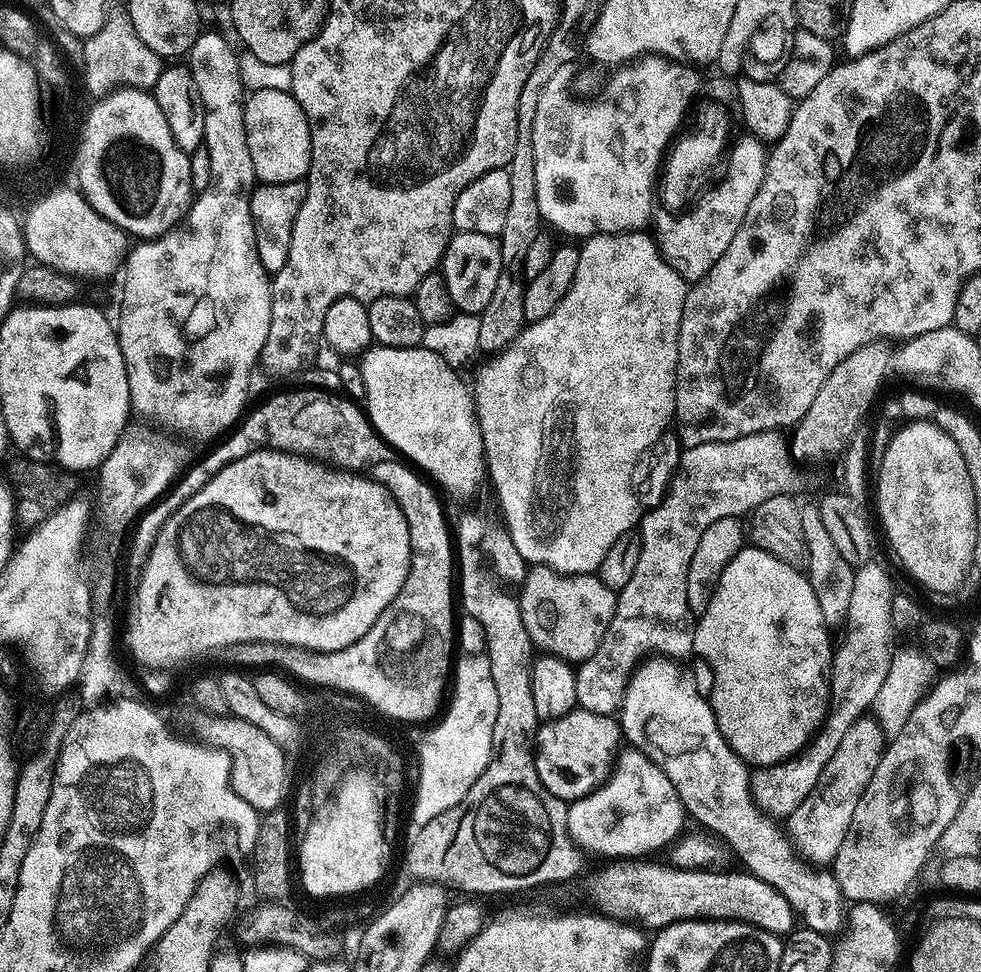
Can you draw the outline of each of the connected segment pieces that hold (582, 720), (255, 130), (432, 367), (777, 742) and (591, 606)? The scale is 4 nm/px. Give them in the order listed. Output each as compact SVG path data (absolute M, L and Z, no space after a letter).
M583 706L561 717L543 721L536 729L534 741L536 769L542 786L565 802L589 796L608 778L617 751L616 743L621 743L621 740L622 733L615 715L594 714Z
M252 92L244 102L244 125L246 146L250 146L250 162L254 162L257 181L277 184L307 177L312 157L310 126L306 122L306 114L302 114L302 106L298 106L291 92Z
M373 346L359 357L358 363L362 370L362 382L366 382L366 398L363 403L377 434L405 461L411 462L421 473L431 477L441 489L444 487L456 496L470 495L476 488L476 480L485 479L486 465L480 423L476 420L474 392L471 387L468 389L464 385L463 378L459 376L461 373L448 365L438 354L423 346Z
M745 546L734 558L734 562L730 562L730 566L722 570L722 578L718 578L718 586L714 590L714 598L710 598L710 606L706 606L706 610L696 620L694 652L697 657L700 655L708 663L709 670L713 672L710 703L716 711L718 730L722 730L722 734L745 764L762 768L781 764L795 752L800 752L820 729L829 708L829 672L834 649L834 640L828 637L828 632L830 632L830 625L822 618L818 598L814 598L814 590L810 586L807 575L801 569L782 562L782 558L774 558L774 554L766 550Z
M532 566L527 569L524 583L520 585L518 591L522 622L526 622L526 630L530 634L533 645L573 665L580 666L587 662L594 654L594 650L598 650L606 630L612 627L612 619L616 613L617 593L610 586L606 586L599 575L566 576L563 572Z

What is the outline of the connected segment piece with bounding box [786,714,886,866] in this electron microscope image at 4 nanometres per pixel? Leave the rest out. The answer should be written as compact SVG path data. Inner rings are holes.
M872 714L863 715L843 736L834 758L822 770L816 788L798 806L798 810L786 818L787 835L805 860L816 866L831 865L850 830L858 798L862 798L866 786L870 786L870 778L874 778L874 770L878 770L885 747L882 726Z

